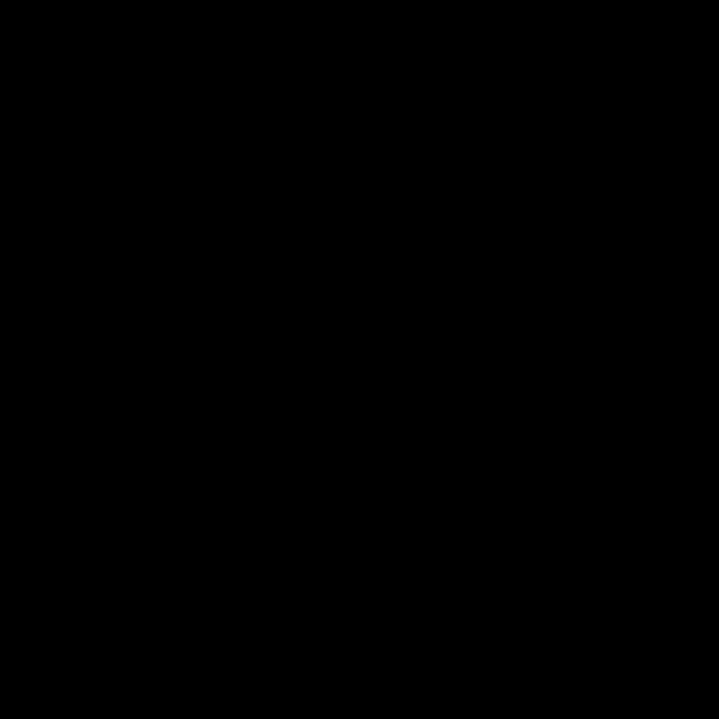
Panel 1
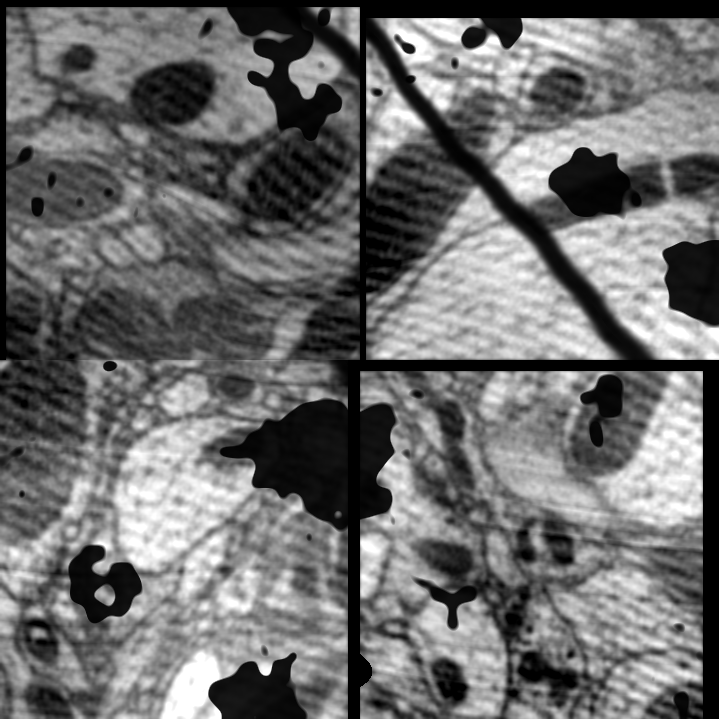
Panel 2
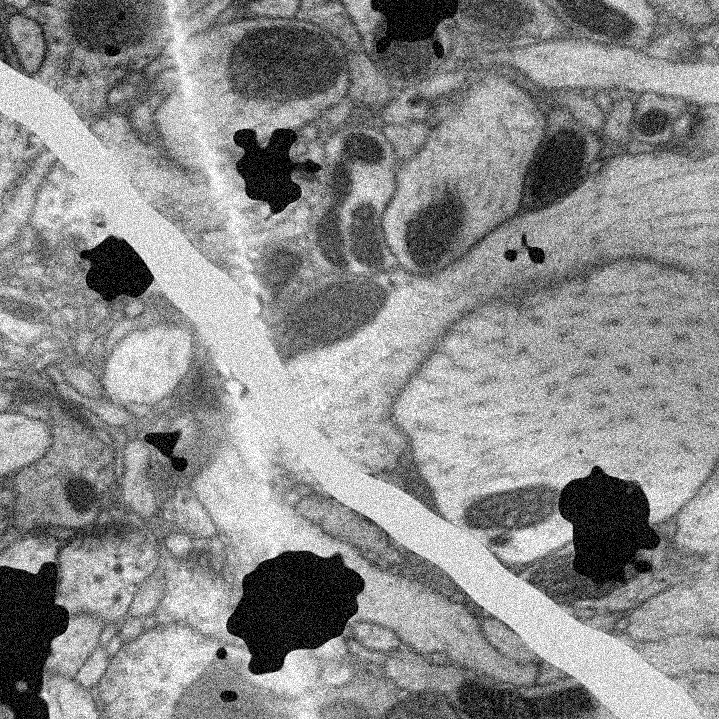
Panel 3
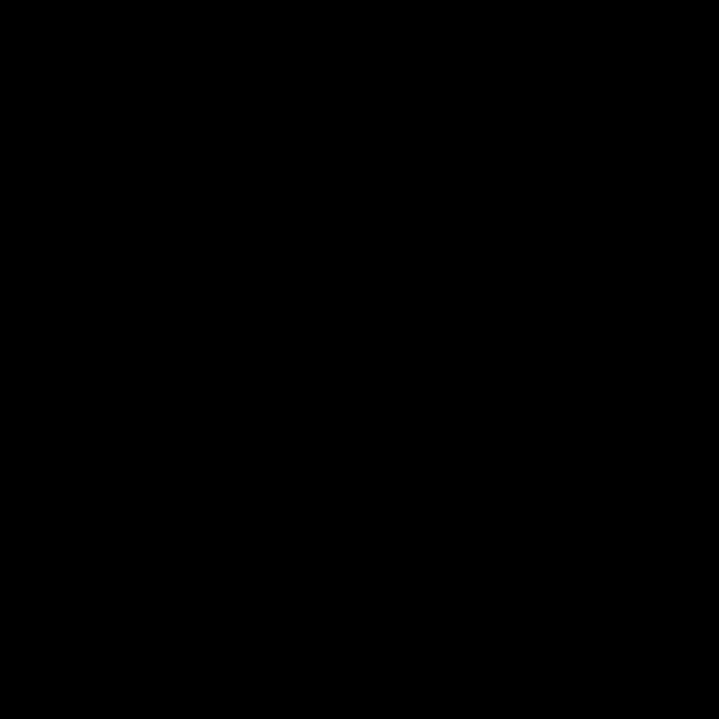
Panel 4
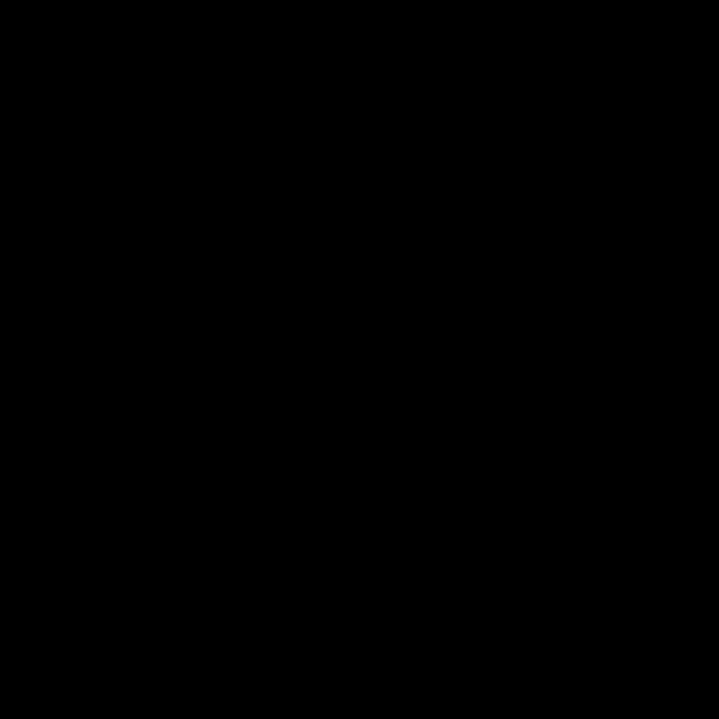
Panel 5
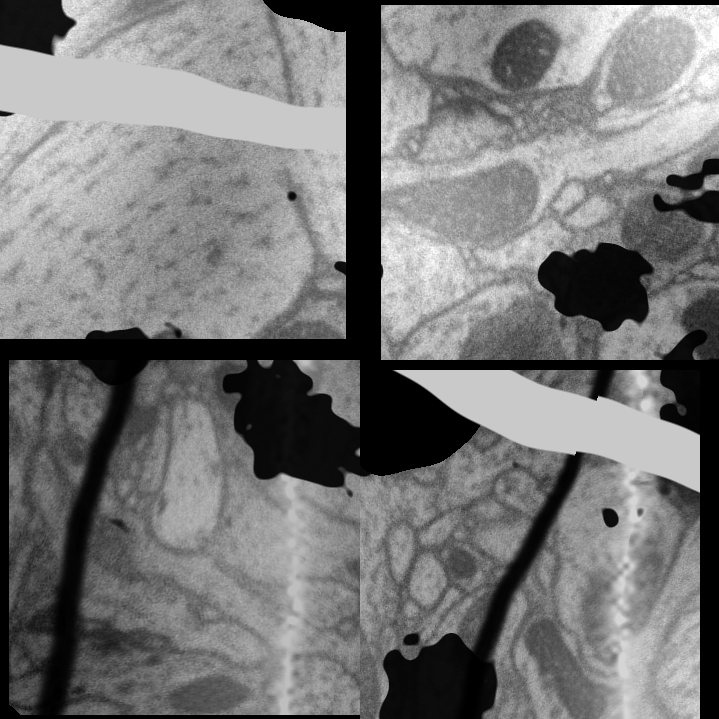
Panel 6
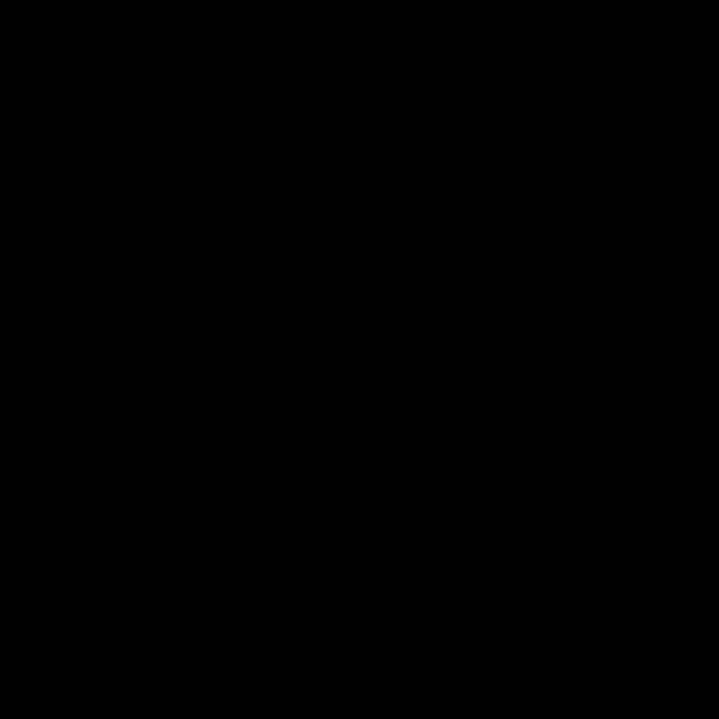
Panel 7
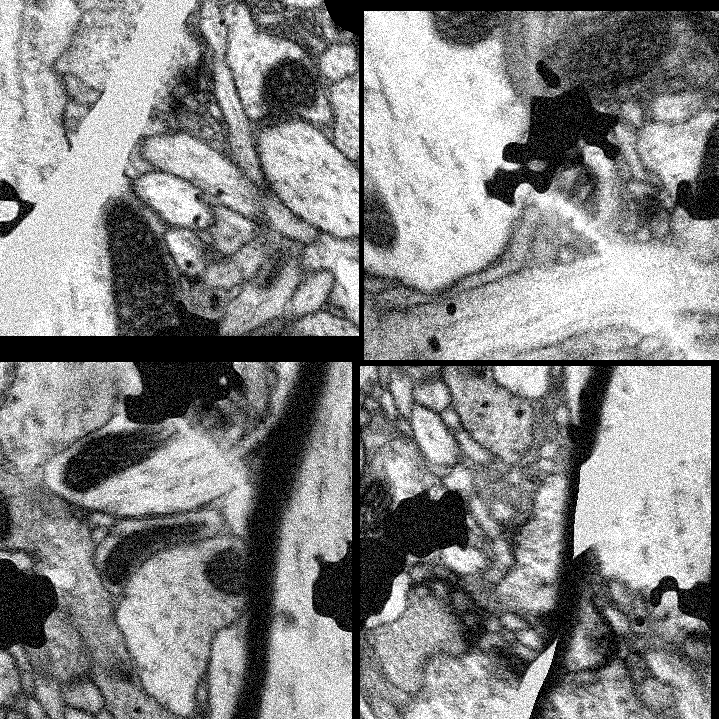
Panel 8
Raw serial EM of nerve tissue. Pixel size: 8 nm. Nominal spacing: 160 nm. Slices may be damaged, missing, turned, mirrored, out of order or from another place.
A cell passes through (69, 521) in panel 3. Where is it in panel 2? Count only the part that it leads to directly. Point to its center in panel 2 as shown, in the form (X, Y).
(434, 546)

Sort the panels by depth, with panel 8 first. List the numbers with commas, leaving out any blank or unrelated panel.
8, 2, 6, 3

